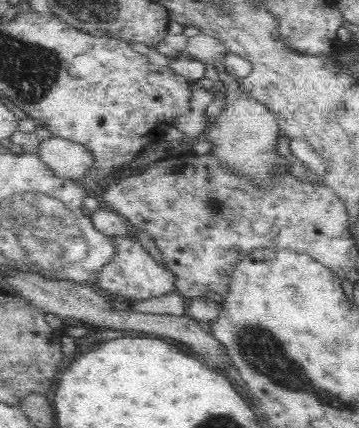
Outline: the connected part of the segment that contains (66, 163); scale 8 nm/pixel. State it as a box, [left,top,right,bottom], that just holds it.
[34,136,95,180]

